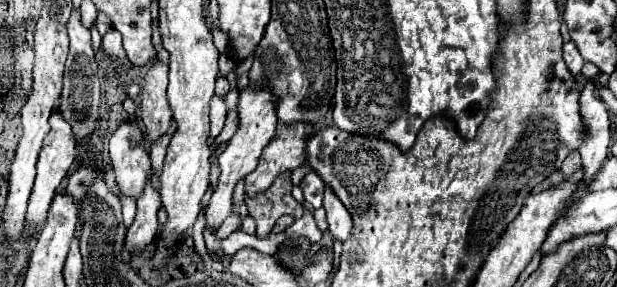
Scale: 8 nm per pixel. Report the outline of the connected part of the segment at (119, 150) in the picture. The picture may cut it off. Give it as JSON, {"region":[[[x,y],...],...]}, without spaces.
{"region":[[[120,124],[120,128],[112,134],[108,148],[120,194],[138,200],[150,176],[148,146],[142,138],[142,130],[138,124]]]}

